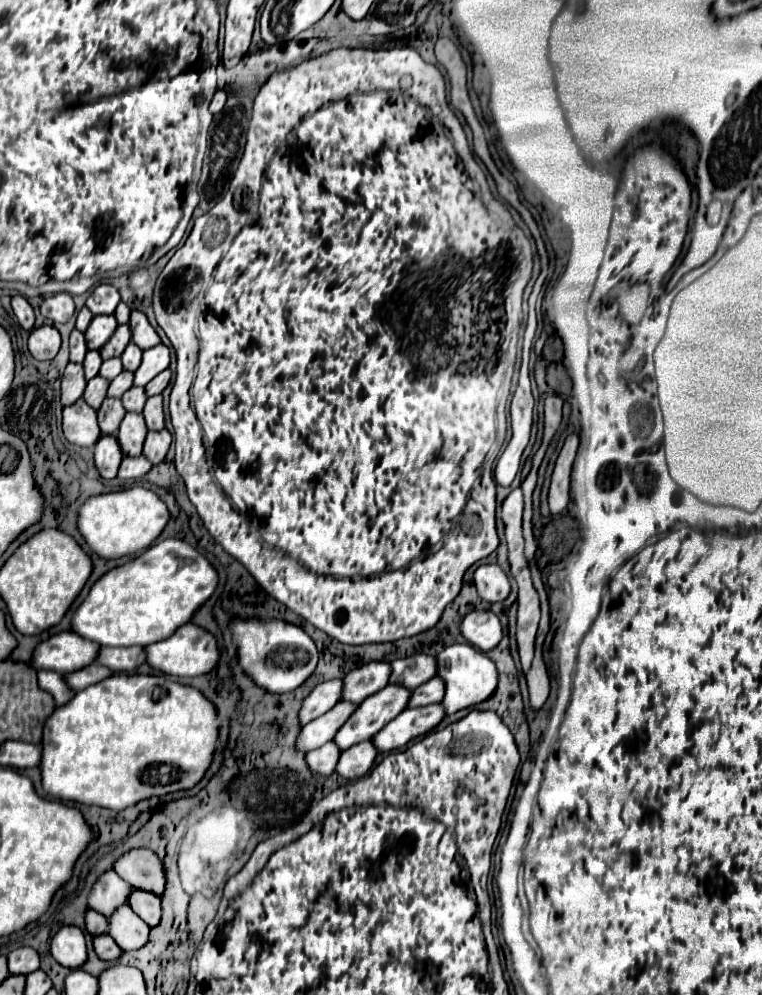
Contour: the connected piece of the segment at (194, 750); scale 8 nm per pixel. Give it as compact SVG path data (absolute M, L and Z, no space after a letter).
M116 673L74 693L66 705L56 707L44 721L40 757L42 789L54 795L54 799L122 811L142 799L194 787L212 761L216 739L216 709L200 691L164 675Z

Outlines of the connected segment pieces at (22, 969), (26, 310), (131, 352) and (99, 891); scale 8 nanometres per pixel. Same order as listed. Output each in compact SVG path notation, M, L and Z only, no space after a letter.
M18 947L8 953L8 969L12 975L28 975L40 967L40 957L32 947Z
M22 295L12 297L12 311L14 311L16 319L18 319L18 325L24 331L30 331L34 327L34 311L32 311L32 307L28 305L28 301Z
M132 343L120 355L120 361L124 363L126 371L136 371L136 367L140 365L140 359L142 359L142 349L136 347L136 345L132 345Z
M104 871L88 893L88 907L108 917L118 905L128 903L130 891L132 887L114 871Z

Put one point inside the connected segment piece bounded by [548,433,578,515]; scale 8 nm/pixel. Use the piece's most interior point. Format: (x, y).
(559, 493)

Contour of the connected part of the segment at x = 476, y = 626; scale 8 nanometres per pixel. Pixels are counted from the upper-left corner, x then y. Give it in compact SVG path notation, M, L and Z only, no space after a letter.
M476 609L470 611L462 621L460 621L460 633L462 637L474 645L480 651L490 651L498 645L498 641L502 639L502 627L498 617L488 611L488 609Z

